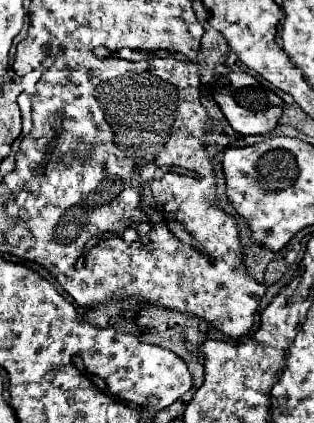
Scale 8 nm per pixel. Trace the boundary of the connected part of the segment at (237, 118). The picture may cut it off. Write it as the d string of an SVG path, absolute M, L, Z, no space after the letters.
M230 72L218 80L214 86L214 100L224 112L230 126L240 134L268 134L278 126L284 102L274 90L264 90L264 86L246 72Z

